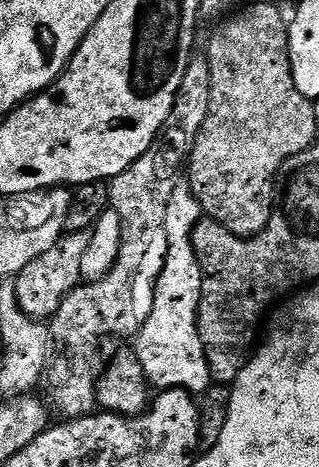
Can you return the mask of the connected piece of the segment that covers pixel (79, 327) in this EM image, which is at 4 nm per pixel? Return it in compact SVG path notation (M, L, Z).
M205 58L192 59L189 70L185 70L185 78L181 82L181 90L175 95L175 105L167 119L167 125L163 127L159 137L151 143L149 150L129 166L121 174L114 176L109 181L111 190L110 211L116 212L121 218L121 230L123 231L123 245L119 251L119 261L113 266L113 270L101 280L80 283L78 288L70 292L61 302L57 314L50 321L49 327L53 337L53 344L57 351L50 361L45 373L45 384L51 387L50 403L55 403L54 411L60 412L60 417L67 420L76 420L79 416L89 416L96 411L95 385L101 378L107 362L113 355L111 339L114 336L130 336L135 338L145 326L149 314L153 310L155 301L155 281L159 279L163 269L163 261L167 258L167 235L165 234L165 210L169 210L169 198L173 198L173 190L181 182L182 174L188 167L191 151L195 145L195 139L209 110L211 101L211 70L210 64Z

